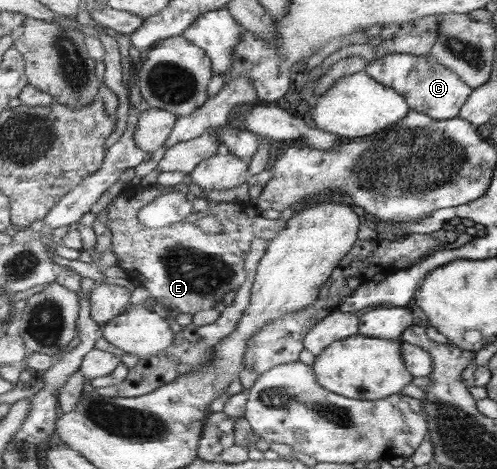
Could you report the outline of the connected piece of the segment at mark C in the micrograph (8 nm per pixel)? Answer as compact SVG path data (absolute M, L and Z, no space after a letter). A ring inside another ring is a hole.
M393 53L368 63L364 70L381 84L393 88L401 93L407 100L408 105L416 111L424 112L436 120L450 120L458 118L464 104L468 102L470 95L474 91L452 68L447 68L444 64L435 58L431 53L428 55L417 56L414 54Z

